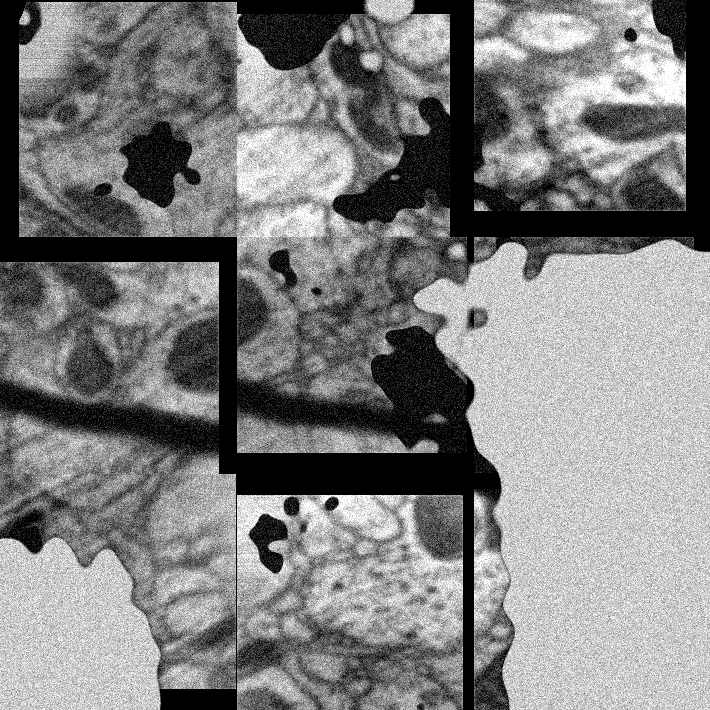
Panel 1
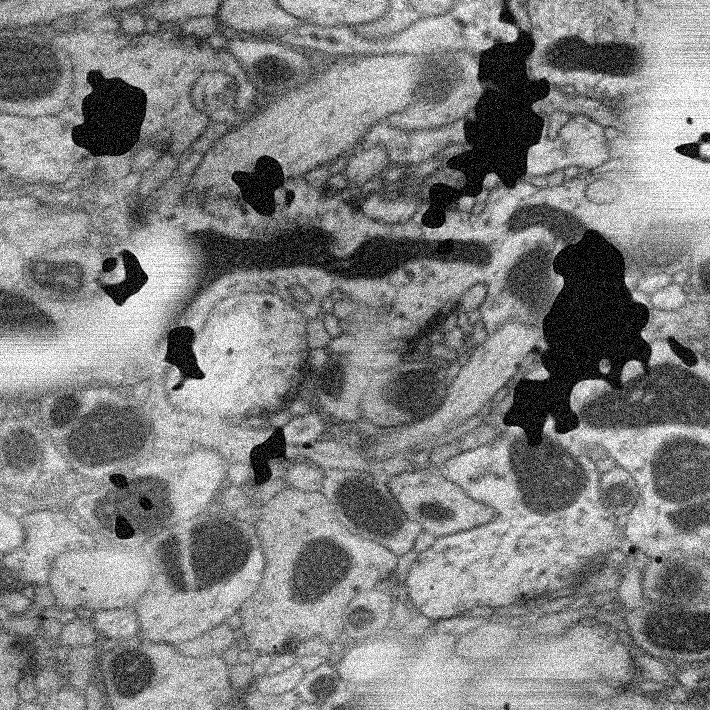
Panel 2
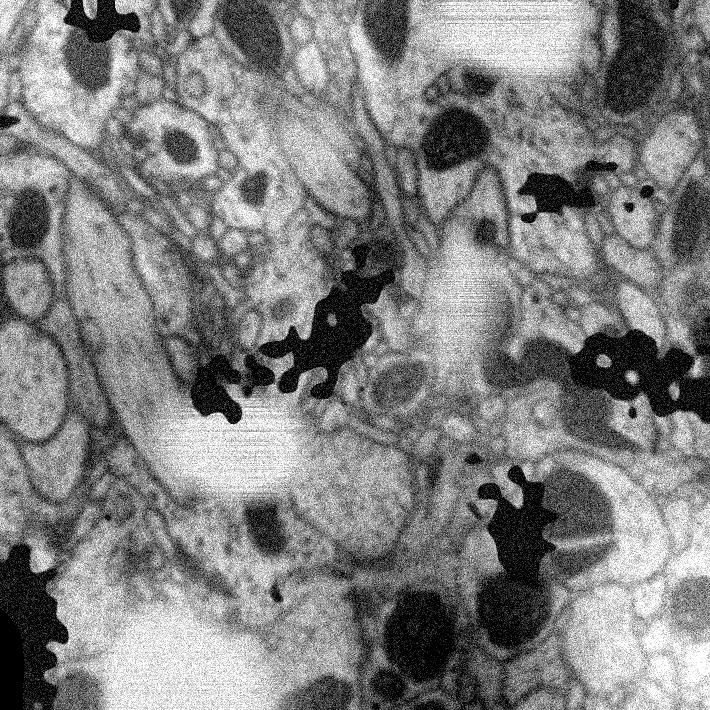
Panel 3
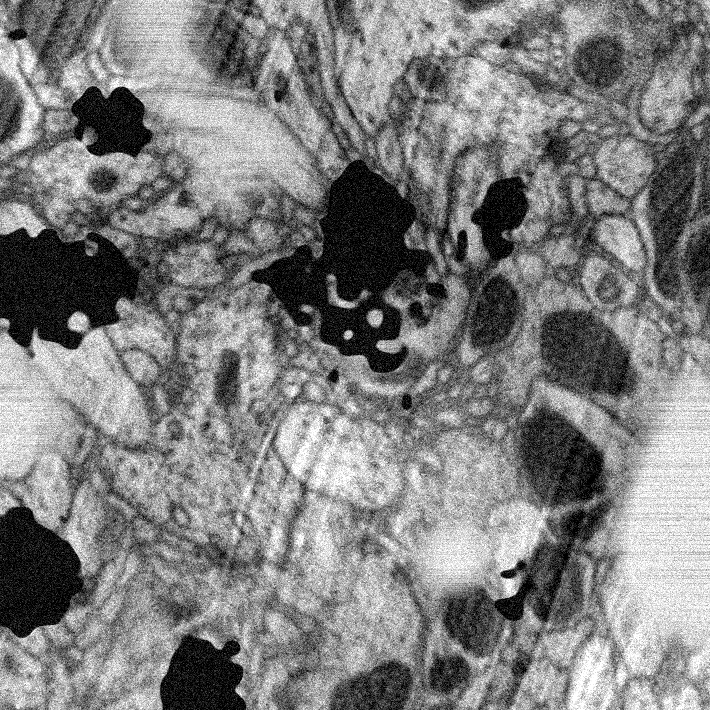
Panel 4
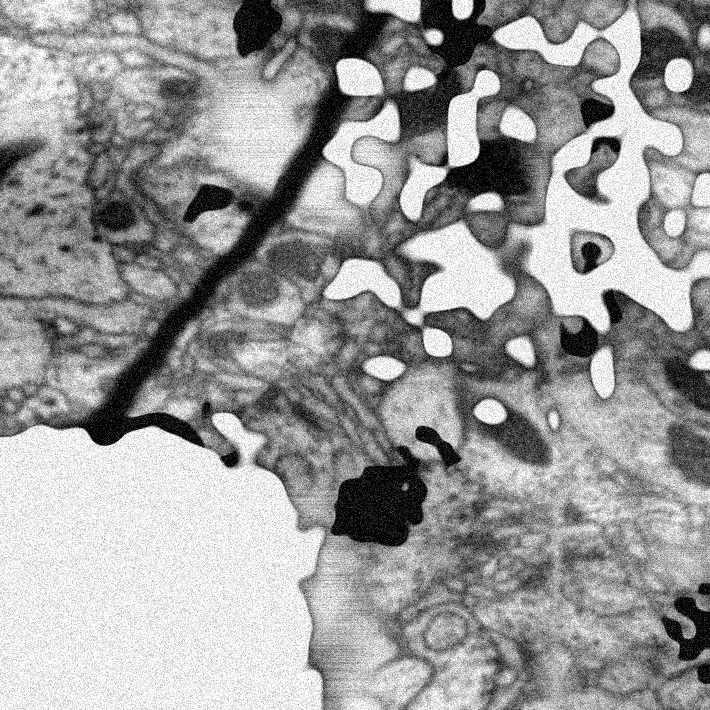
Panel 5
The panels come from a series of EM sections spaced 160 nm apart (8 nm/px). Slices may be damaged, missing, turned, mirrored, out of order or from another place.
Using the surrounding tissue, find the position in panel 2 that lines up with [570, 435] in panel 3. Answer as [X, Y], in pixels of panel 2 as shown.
[293, 545]

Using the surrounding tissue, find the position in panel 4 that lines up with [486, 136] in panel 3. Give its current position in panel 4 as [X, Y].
[461, 135]

